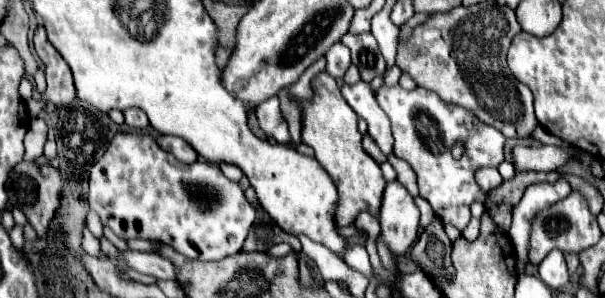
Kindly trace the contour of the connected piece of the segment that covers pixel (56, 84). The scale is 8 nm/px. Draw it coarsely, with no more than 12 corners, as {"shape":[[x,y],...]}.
{"shape":[[44,26],[34,48],[44,62],[46,90],[41,100],[68,108],[76,97],[72,72]]}

